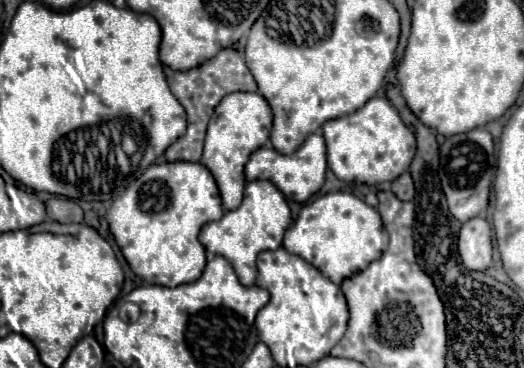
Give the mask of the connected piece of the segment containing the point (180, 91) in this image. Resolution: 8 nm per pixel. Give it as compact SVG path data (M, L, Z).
M224 48L214 58L202 62L200 66L196 66L192 70L186 70L186 72L164 66L164 74L166 74L168 86L172 88L172 94L176 96L176 100L180 100L180 104L186 110L186 118L188 118L186 134L180 140L176 140L176 144L172 144L164 154L168 162L200 162L206 126L208 126L208 120L210 120L216 104L232 92L256 92L258 90L244 58L234 48Z

